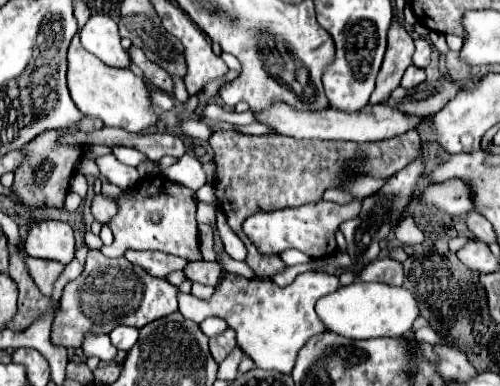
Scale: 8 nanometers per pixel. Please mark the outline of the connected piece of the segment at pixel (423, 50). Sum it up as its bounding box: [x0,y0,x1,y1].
[412,37,432,69]

